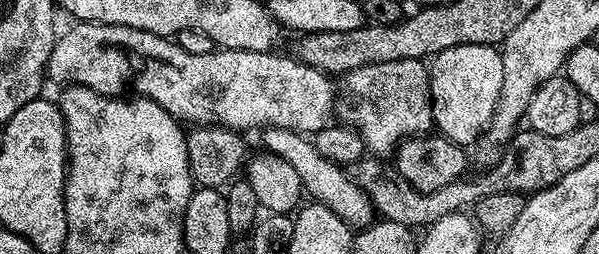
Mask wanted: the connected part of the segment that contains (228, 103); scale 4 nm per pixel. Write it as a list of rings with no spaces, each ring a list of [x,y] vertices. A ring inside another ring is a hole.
[[[77,21],[72,24],[74,27],[69,32],[62,34],[57,42],[53,44],[53,52],[49,58],[49,66],[47,75],[50,80],[53,79],[60,85],[72,85],[74,87],[90,87],[95,93],[107,95],[110,97],[140,97],[142,99],[153,99],[159,105],[163,105],[163,109],[167,109],[167,113],[171,113],[178,121],[184,121],[189,125],[216,125],[219,127],[229,127],[235,132],[246,133],[252,127],[256,129],[264,129],[268,126],[282,127],[283,129],[291,129],[302,133],[316,133],[323,130],[330,122],[329,119],[335,115],[335,87],[333,91],[334,80],[330,76],[325,75],[319,69],[315,69],[311,65],[302,63],[300,59],[289,55],[276,55],[276,50],[265,52],[245,52],[214,49],[211,53],[187,53],[187,49],[183,49],[172,38],[165,38],[155,33],[147,33],[143,29],[131,29],[127,25],[111,25],[110,23],[87,23]]]

